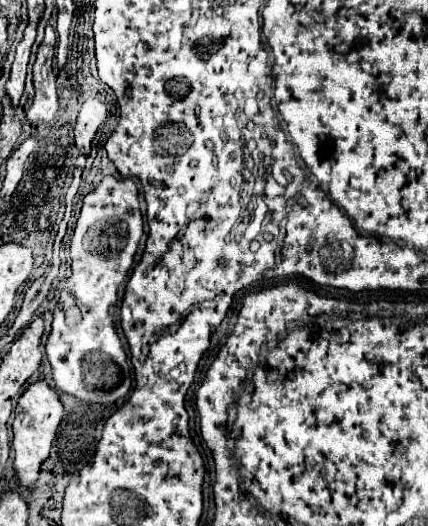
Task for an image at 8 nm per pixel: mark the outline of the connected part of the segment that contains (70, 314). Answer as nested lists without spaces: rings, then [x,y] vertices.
[[[104,176],[102,182],[84,196],[70,244],[72,274],[60,292],[52,332],[46,342],[56,388],[84,402],[110,404],[124,398],[132,388],[128,358],[116,332],[116,302],[118,288],[128,276],[142,234],[144,218],[136,182],[132,178]]]

